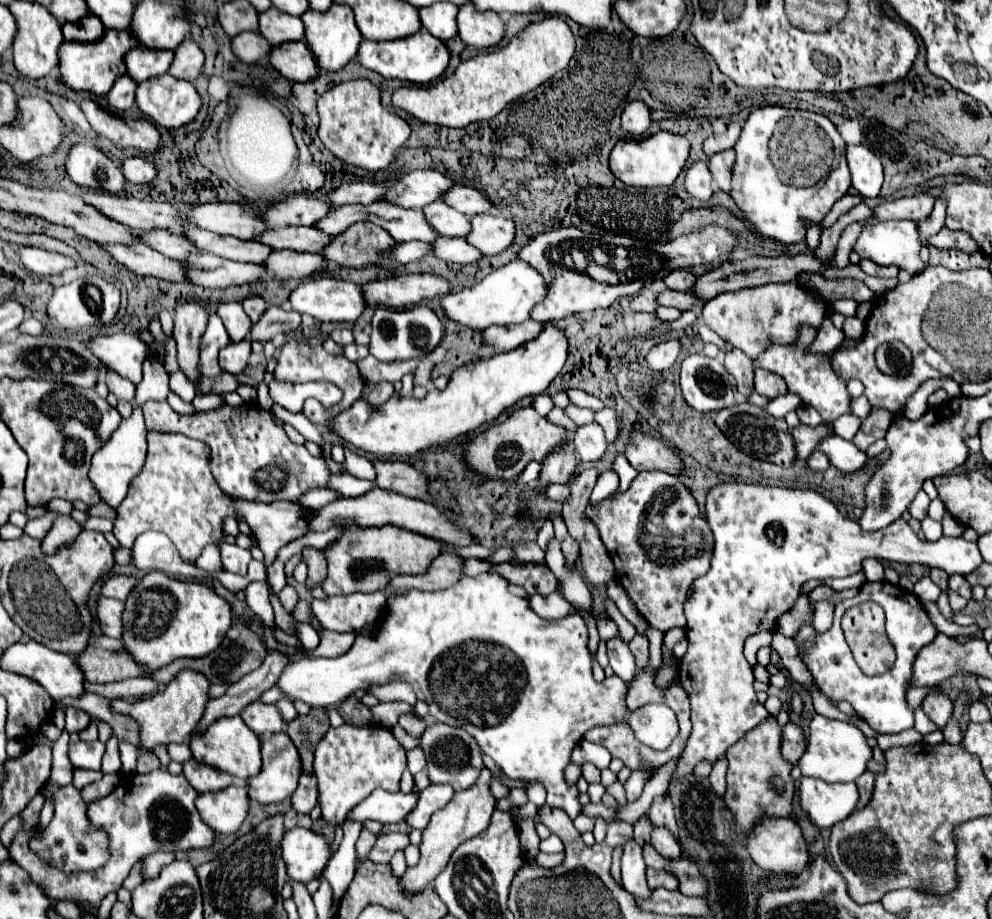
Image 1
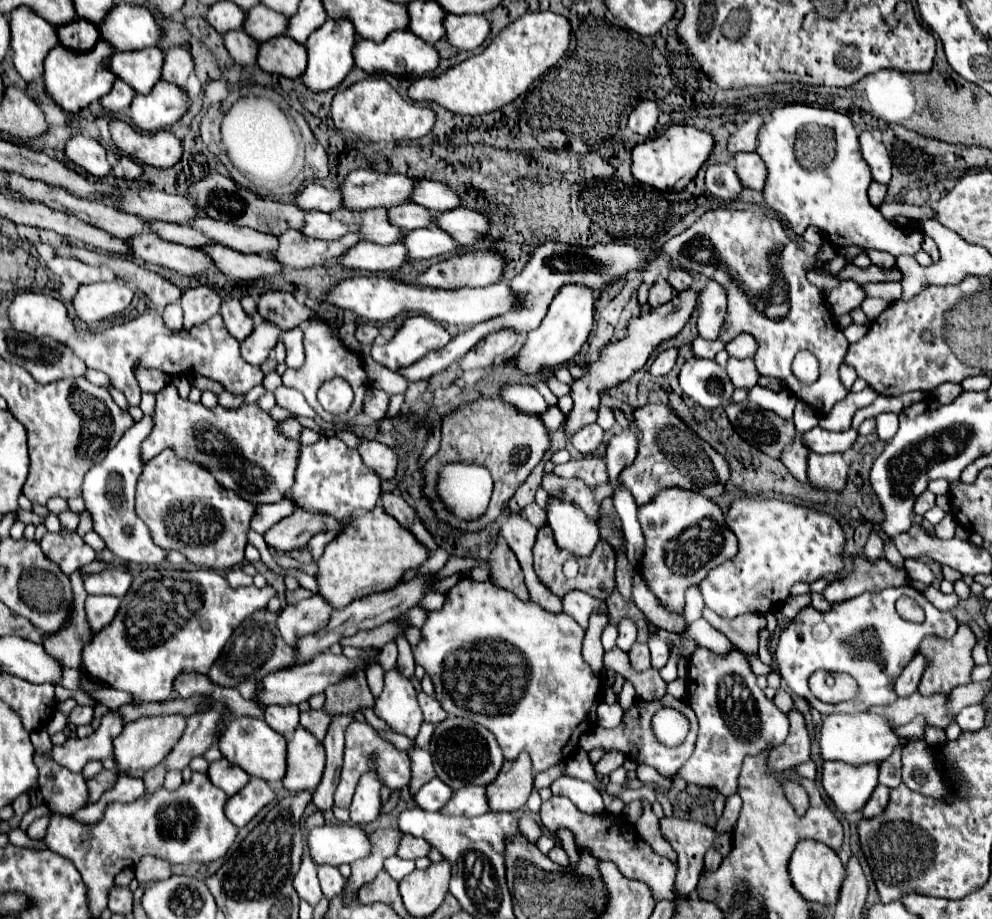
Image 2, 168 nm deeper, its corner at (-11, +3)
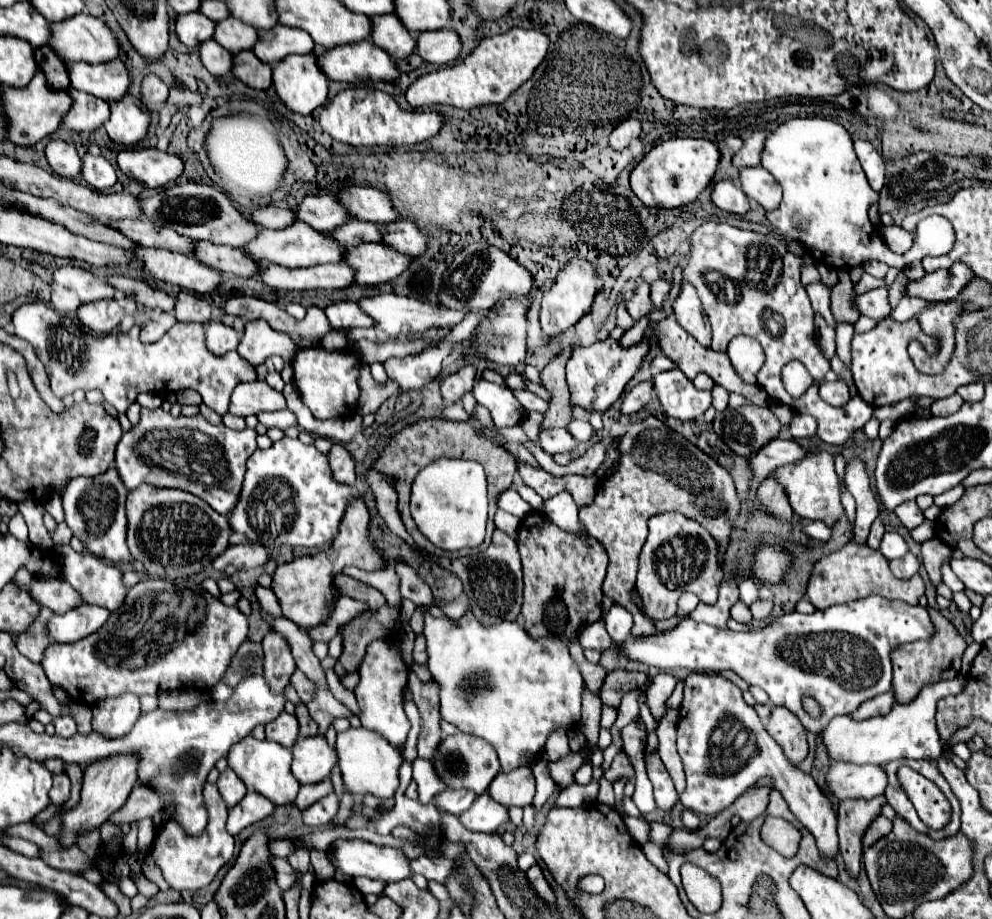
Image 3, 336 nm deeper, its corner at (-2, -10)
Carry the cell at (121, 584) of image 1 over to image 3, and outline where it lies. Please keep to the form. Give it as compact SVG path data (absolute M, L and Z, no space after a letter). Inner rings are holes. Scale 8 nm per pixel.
M33 579L31 595L57 615L63 615L75 609L75 605L83 603L79 597L75 597L75 589L71 589L71 585L67 585L63 579Z

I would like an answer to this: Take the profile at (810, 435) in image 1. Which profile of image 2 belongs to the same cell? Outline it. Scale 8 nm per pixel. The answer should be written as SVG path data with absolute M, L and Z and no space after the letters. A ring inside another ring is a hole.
M796 436L796 440L792 442L792 446L784 448L780 462L788 468L788 472L800 482L806 484L806 458L808 458L808 448L804 448L804 444L800 444L800 438Z

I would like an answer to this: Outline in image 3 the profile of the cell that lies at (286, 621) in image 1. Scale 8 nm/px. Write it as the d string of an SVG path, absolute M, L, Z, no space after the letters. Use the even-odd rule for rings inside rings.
M139 485L139 489L127 497L127 545L131 555L135 561L141 561L151 575L187 579L203 573L229 545L229 519L215 513L195 495L157 495L159 491L161 487L155 485Z

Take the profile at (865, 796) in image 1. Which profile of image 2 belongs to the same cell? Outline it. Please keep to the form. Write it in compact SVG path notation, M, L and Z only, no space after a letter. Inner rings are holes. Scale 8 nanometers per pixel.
M878 784L878 786L876 786L876 790L874 790L874 794L870 796L868 804L862 808L864 818L880 816L880 814L886 810L888 800L890 800L890 792L888 792L888 788L886 788L886 786L882 786L882 784Z

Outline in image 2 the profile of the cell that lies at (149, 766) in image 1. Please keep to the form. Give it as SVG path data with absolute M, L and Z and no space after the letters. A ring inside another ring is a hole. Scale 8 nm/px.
M156 766L152 768L152 772L146 772L144 774L144 784L146 784L146 794L152 794L156 790L160 790L160 786L164 784L164 766Z

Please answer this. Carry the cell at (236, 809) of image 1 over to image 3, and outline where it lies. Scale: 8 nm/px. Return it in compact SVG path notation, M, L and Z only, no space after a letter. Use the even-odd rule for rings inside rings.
M249 791L233 809L229 809L227 831L235 837L245 827L265 819L271 813L273 813L273 803L267 797L259 795L257 791Z

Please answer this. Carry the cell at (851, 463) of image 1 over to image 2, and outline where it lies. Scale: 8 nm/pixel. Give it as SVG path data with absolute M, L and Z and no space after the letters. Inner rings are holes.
M816 426L816 428L800 434L802 444L816 454L830 454L830 452L844 454L854 444L856 438L858 438L858 431L854 428L850 428L846 432L830 432L830 430Z

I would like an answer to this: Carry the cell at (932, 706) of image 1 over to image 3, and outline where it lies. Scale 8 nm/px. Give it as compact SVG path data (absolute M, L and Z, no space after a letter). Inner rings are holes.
M929 607L931 621L935 625L935 635L927 641L913 641L897 647L891 653L893 659L893 693L897 703L911 703L923 685L931 685L935 681L945 681L945 679L955 679L961 671L961 657L967 647L965 639L957 633L957 629L951 625L949 619L945 619L939 611Z

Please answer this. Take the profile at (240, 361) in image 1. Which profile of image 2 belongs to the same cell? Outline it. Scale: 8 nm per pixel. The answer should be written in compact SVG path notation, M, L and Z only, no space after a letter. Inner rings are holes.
M262 320L260 324L254 326L250 336L244 342L240 342L244 360L260 366L268 358L270 350L278 344L278 340L280 340L280 328L270 320Z

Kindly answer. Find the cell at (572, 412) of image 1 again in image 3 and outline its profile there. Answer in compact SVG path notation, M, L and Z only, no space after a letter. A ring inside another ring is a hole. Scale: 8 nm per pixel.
M515 391L515 397L519 399L519 403L527 411L539 411L539 413L547 413L549 411L549 405L541 397L537 397L535 393L531 393L531 391Z

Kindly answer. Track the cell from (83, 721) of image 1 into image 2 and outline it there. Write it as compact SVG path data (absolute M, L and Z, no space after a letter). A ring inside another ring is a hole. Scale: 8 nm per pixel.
M76 706L70 714L68 714L68 720L76 726L80 724L90 724L92 720L92 708L90 706Z

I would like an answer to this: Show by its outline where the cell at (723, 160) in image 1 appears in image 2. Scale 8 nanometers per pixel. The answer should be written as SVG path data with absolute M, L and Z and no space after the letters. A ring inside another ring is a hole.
M738 152L734 154L734 160L736 160L736 174L740 176L742 184L746 188L752 188L752 190L762 190L764 188L764 182L766 182L766 164L764 160L756 154L756 152Z

